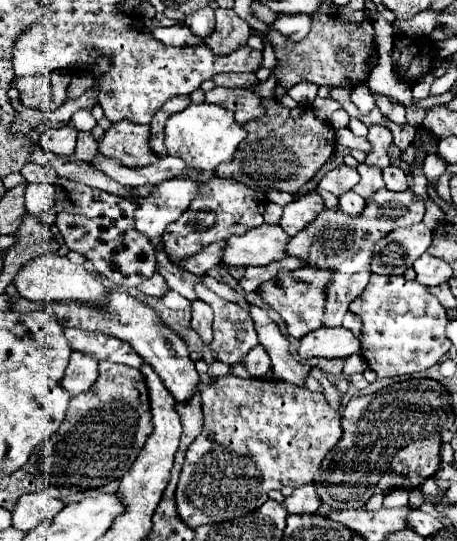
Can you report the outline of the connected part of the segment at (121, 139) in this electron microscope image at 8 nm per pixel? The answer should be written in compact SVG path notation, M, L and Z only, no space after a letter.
M126 119L112 123L112 127L100 137L98 153L136 167L150 165L158 159L158 155L148 151L148 125L138 125Z

